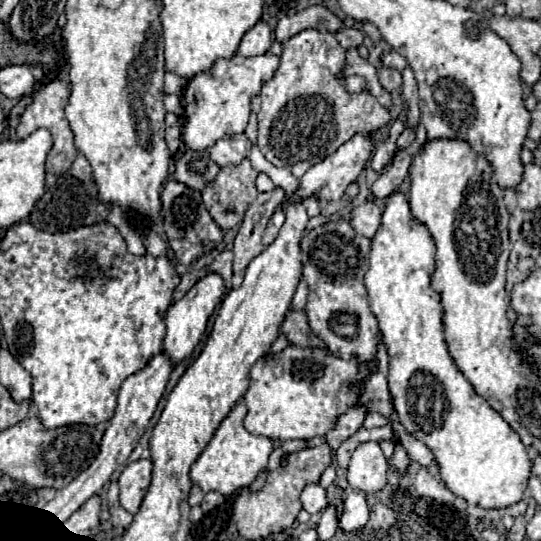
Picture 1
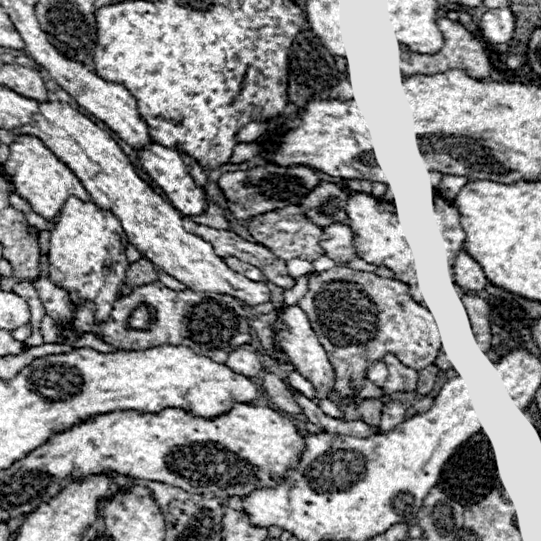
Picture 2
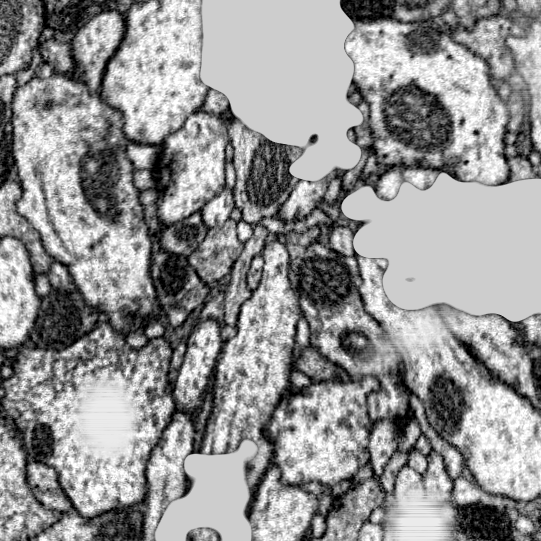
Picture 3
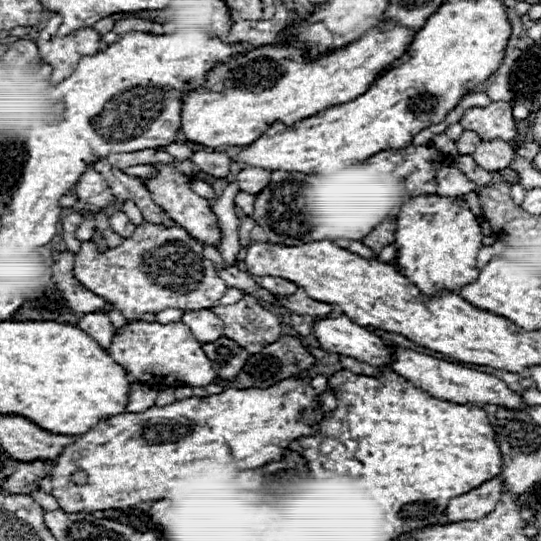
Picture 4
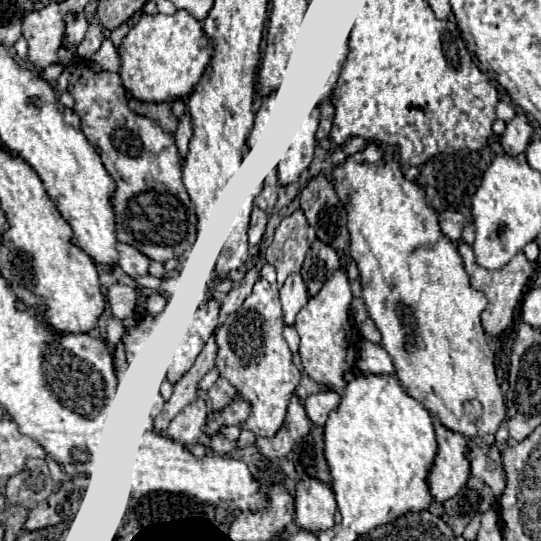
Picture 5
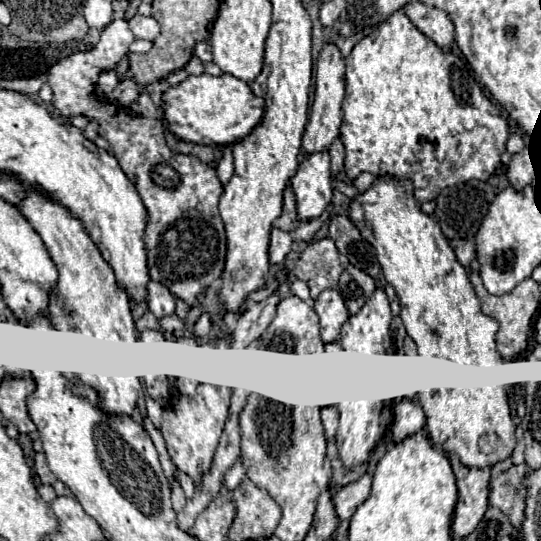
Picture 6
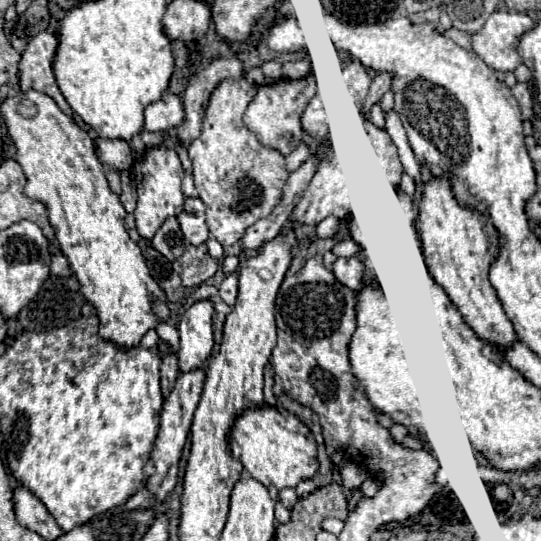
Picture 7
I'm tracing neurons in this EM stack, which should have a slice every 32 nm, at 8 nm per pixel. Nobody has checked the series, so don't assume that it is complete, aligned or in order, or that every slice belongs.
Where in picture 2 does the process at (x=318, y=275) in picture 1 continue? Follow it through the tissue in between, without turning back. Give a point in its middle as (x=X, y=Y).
(x=207, y=324)

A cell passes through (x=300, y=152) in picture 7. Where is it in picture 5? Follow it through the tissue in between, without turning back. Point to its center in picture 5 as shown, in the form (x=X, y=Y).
(x=209, y=378)

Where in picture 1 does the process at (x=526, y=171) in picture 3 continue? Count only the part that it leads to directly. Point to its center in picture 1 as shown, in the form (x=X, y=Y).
(x=538, y=189)

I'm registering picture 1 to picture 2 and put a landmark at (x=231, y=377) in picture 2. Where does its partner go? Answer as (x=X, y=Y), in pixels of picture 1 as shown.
(x=387, y=231)

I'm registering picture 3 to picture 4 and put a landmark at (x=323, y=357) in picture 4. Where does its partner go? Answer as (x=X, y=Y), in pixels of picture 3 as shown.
(x=181, y=330)

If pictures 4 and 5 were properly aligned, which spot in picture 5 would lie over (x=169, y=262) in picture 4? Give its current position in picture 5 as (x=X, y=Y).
(x=244, y=341)

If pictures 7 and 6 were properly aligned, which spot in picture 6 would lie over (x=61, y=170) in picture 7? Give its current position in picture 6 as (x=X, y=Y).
(x=461, y=355)

